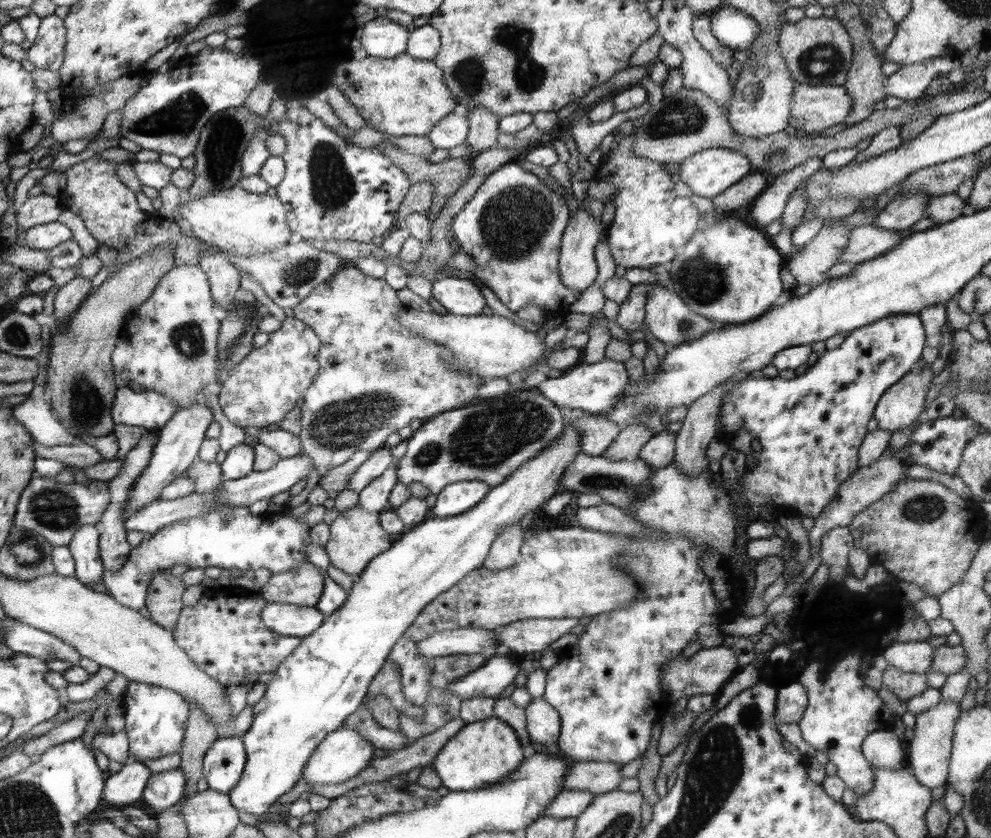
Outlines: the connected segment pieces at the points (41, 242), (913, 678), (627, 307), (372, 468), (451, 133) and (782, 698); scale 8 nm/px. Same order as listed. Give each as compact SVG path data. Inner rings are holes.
M58 221L38 224L25 229L25 245L41 251L49 251L61 242L66 242L72 238L70 228Z
M890 666L883 670L882 682L902 701L922 694L929 687L925 673L902 672Z
M638 283L633 285L626 300L620 305L620 311L616 318L616 324L621 326L628 334L640 330L645 322L645 306L647 301L647 290L653 286L652 283Z
M390 446L373 449L370 456L350 475L350 479L346 481L348 485L344 490L353 490L359 494L360 491L366 489L366 486L370 486L376 478L390 469L395 459Z
M450 113L446 118L431 128L426 138L437 148L454 148L461 144L466 145L466 138L469 132L469 120L464 116L457 116Z
M795 678L779 684L775 717L780 723L797 723L804 714L807 702L807 690Z

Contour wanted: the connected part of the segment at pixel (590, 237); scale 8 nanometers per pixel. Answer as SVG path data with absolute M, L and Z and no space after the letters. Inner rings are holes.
M579 207L578 211L572 214L569 218L567 227L564 229L563 237L561 238L561 251L559 252L558 272L564 286L584 292L590 288L596 280L598 267L594 257L594 248L600 242L600 232L604 229L600 219L590 215L588 211Z

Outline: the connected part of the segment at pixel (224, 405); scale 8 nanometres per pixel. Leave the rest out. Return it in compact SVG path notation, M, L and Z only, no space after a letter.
M287 317L280 329L270 334L265 346L254 350L240 364L224 374L222 384L217 389L218 401L224 415L232 424L246 428L264 428L279 424L296 407L296 402L313 385L321 372L320 362L316 362L316 352L324 344L313 327L301 319Z

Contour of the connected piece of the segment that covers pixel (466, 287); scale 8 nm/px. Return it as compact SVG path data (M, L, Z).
M442 276L433 282L432 296L448 313L458 316L475 317L482 315L486 306L480 284L467 278Z

